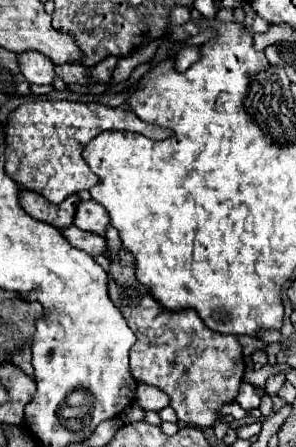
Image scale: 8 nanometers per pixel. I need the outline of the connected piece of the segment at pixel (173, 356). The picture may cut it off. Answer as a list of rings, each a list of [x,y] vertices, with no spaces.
[[[121,249],[121,261],[111,263],[109,297],[125,315],[129,327],[137,335],[137,345],[131,347],[131,373],[137,381],[155,385],[171,397],[179,421],[197,427],[213,427],[219,409],[235,401],[243,383],[243,355],[235,335],[213,333],[193,309],[171,313],[165,311],[143,287],[135,281],[133,259]]]

